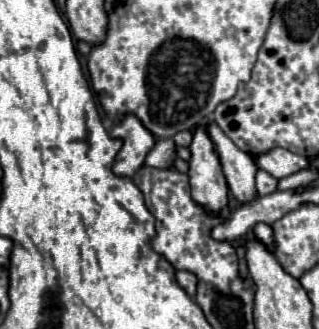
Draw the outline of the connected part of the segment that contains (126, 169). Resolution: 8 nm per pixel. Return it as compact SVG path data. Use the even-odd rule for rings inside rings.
M127 114L123 122L113 126L111 136L123 142L113 164L113 172L123 178L131 178L143 166L147 152L155 144L155 136L133 114Z

